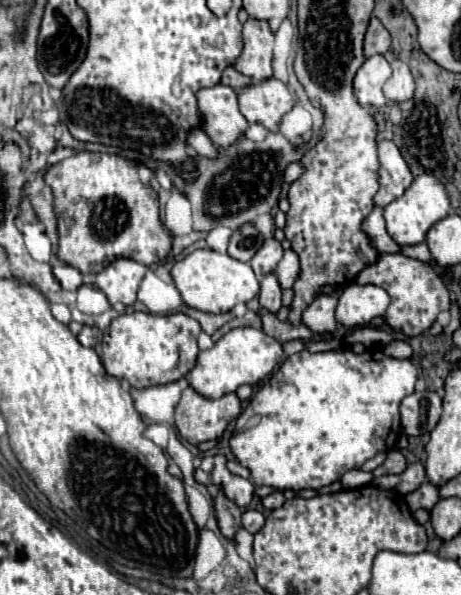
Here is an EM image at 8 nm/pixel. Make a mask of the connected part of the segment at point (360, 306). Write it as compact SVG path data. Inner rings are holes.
M351 283L339 297L335 319L347 329L363 327L371 319L385 315L389 303L391 299L383 287Z

